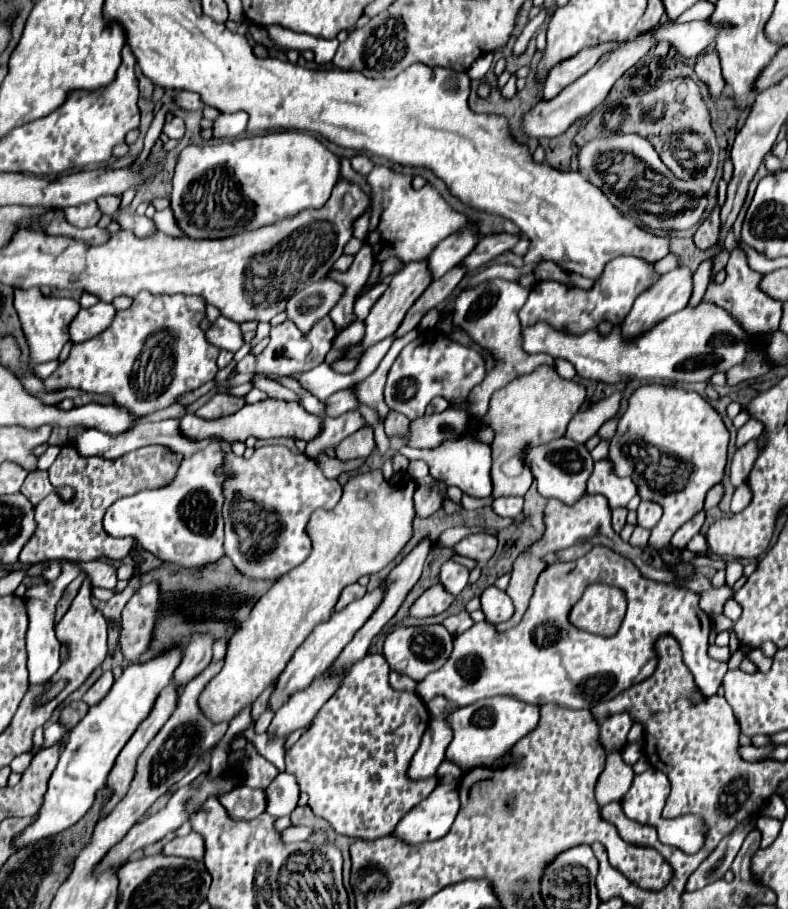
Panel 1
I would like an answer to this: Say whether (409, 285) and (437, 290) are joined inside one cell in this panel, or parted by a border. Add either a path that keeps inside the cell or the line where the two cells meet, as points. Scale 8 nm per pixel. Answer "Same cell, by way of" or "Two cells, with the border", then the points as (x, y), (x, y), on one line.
Two cells, with the border (395, 335), (410, 307), (414, 305), (418, 297), (424, 293), (434, 279)

